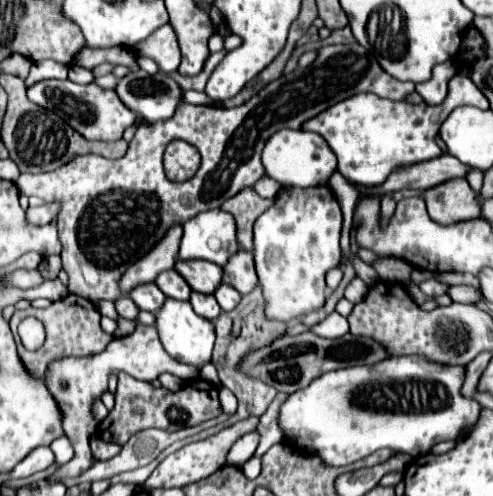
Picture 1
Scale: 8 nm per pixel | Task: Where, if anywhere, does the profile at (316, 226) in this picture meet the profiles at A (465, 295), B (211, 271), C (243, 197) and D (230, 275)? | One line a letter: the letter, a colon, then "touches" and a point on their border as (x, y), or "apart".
A: apart
B: apart
C: touches (255, 222)
D: touches (256, 269)

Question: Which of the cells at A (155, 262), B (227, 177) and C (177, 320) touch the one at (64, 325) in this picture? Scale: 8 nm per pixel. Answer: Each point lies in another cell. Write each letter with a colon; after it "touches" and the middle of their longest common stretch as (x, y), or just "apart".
A: apart
B: touches (84, 297)
C: apart

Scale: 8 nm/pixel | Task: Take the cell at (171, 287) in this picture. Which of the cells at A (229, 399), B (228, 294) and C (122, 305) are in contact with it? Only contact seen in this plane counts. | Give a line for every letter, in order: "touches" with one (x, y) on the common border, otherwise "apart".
A: apart
B: apart
C: apart

